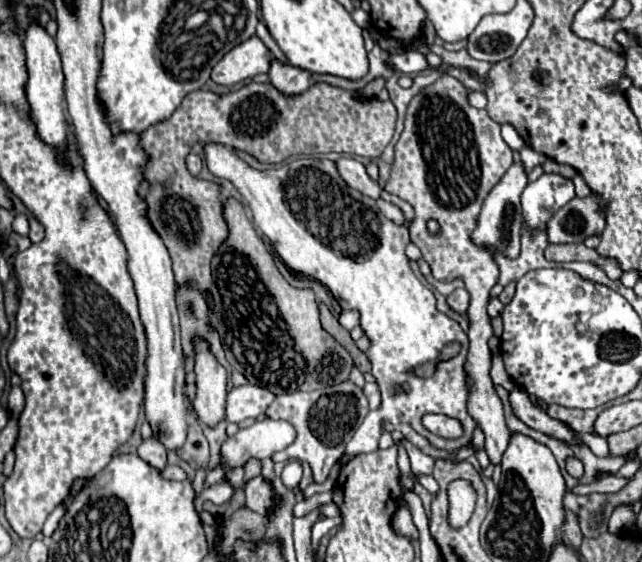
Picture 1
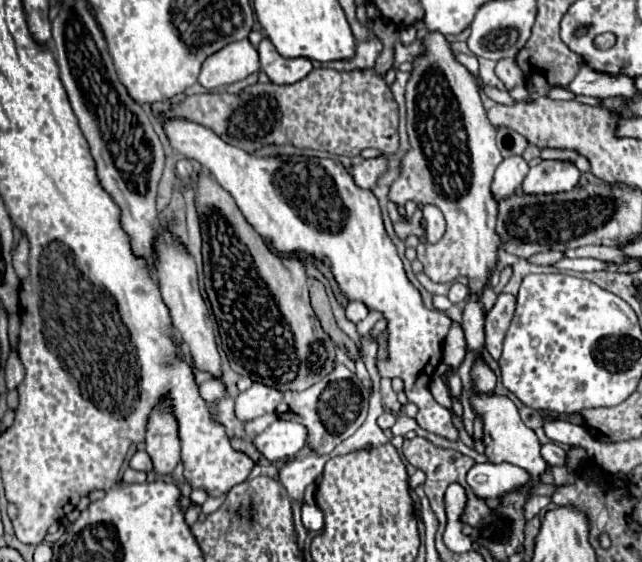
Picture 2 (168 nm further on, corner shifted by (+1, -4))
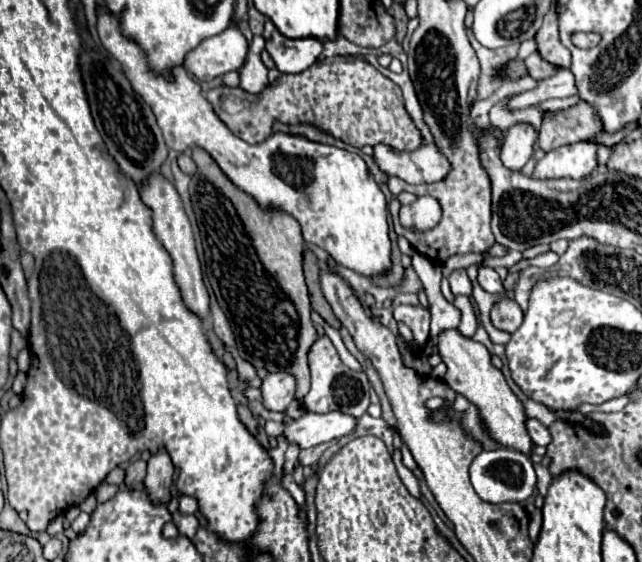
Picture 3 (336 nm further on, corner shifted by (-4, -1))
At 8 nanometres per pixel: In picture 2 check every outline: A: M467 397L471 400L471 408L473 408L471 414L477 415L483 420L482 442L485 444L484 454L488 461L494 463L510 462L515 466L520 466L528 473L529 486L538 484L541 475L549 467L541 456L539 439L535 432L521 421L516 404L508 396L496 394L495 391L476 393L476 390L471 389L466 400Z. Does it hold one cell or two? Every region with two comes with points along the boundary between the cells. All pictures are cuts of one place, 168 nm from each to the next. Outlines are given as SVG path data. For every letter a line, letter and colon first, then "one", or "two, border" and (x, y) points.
A: one

